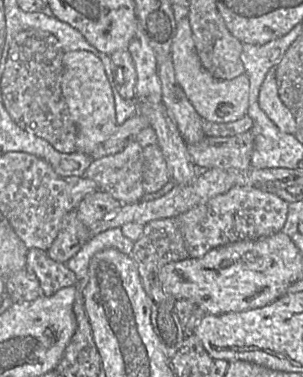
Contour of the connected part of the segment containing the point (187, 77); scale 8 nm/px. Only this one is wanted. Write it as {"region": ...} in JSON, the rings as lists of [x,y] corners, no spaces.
{"region":[[[187,16],[183,17],[177,24],[170,56],[174,64],[178,84],[202,119],[226,123],[240,119],[246,114],[249,105],[249,77],[245,73],[228,80],[219,80],[213,77],[202,65],[197,54],[190,21]]]}

